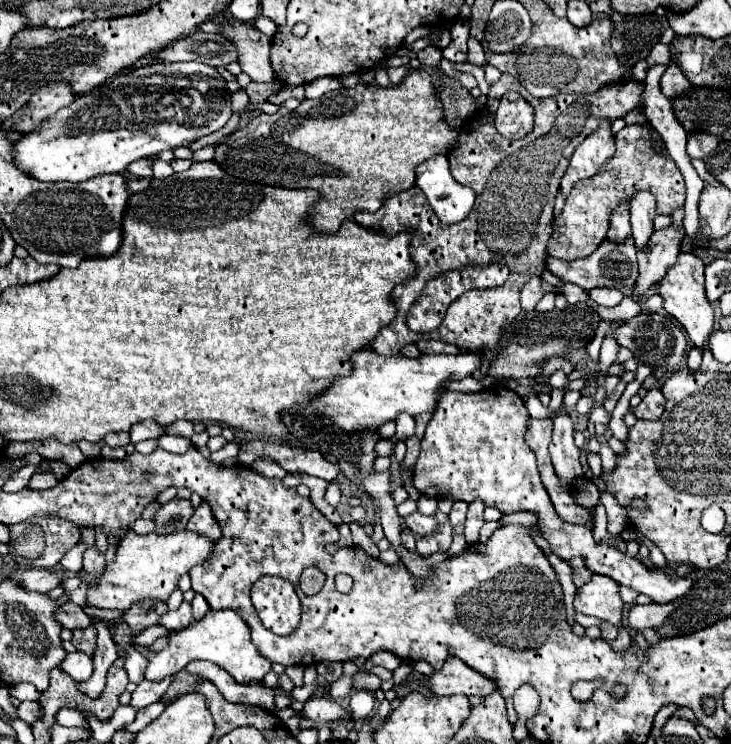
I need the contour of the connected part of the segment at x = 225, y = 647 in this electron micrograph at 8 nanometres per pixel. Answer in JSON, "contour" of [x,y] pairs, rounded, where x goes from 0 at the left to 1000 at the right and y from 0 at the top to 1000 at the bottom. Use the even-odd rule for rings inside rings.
{"contour":[[[286,820],[286,825],[278,833],[264,836],[261,844],[231,852],[231,868],[215,879],[201,876],[198,868],[185,868],[185,871],[204,887],[204,895],[198,901],[198,911],[204,914],[223,914],[226,909],[242,906],[261,887],[294,890],[297,895],[311,901],[327,919],[357,917],[360,909],[371,901],[371,890],[363,882],[357,882],[349,866],[343,863],[343,847],[338,836],[319,820],[300,820],[300,823]]]}

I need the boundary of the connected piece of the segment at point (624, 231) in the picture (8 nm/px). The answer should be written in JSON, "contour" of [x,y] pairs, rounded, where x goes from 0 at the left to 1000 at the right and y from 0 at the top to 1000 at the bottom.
{"contour":[[[852,277],[852,280],[844,280],[844,282],[839,285],[839,293],[836,293],[836,301],[833,301],[833,312],[830,312],[830,323],[841,325],[841,328],[850,328],[850,325],[855,325],[860,317],[863,317],[860,280]]]}

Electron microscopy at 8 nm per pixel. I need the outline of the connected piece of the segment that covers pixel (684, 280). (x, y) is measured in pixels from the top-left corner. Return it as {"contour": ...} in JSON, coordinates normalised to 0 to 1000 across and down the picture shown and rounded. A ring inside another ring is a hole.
{"contour":[[[932,339],[929,341],[929,349],[921,360],[912,363],[912,371],[902,379],[902,395],[907,398],[910,403],[910,419],[918,422],[921,427],[926,427],[943,454],[948,457],[948,462],[953,468],[962,468],[967,454],[975,449],[978,444],[978,425],[975,425],[975,414],[973,414],[973,406],[964,395],[964,376],[962,376],[962,360],[964,355],[959,352],[956,344],[951,344],[948,339]]]}

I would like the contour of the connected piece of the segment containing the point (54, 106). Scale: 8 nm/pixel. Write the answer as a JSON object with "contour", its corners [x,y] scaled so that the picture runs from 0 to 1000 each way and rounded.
{"contour":[[[70,110],[48,124],[40,134],[40,151],[21,164],[21,175],[26,177],[45,177],[56,164],[70,159],[83,145],[94,142],[103,134],[103,124],[92,110]]]}

